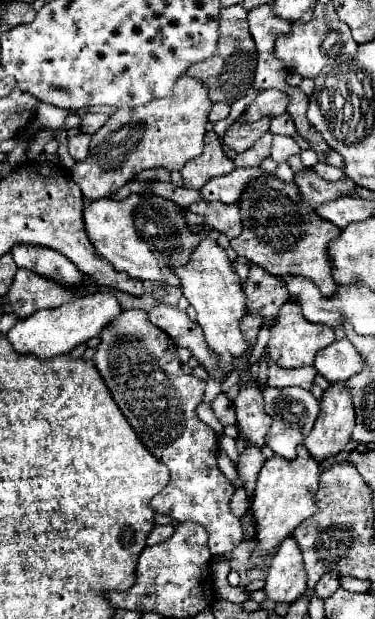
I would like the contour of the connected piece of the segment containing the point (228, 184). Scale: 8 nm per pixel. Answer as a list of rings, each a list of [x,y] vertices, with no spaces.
[[[236,168],[226,176],[212,178],[200,192],[204,200],[218,200],[224,204],[236,204],[246,188],[246,182],[254,178],[264,178],[266,172],[260,168]]]

